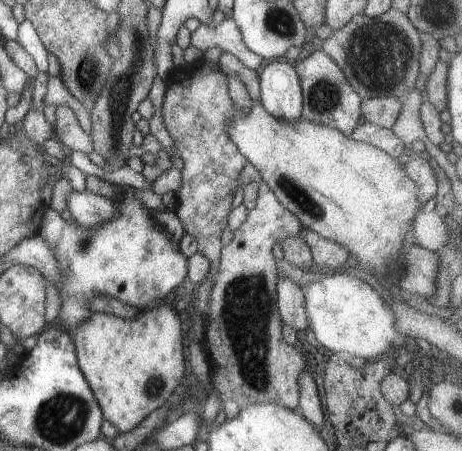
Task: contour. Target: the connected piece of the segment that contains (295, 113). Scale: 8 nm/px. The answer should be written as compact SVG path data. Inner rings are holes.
M272 59L259 76L262 107L278 121L295 122L301 117L301 87L295 68L285 59Z

